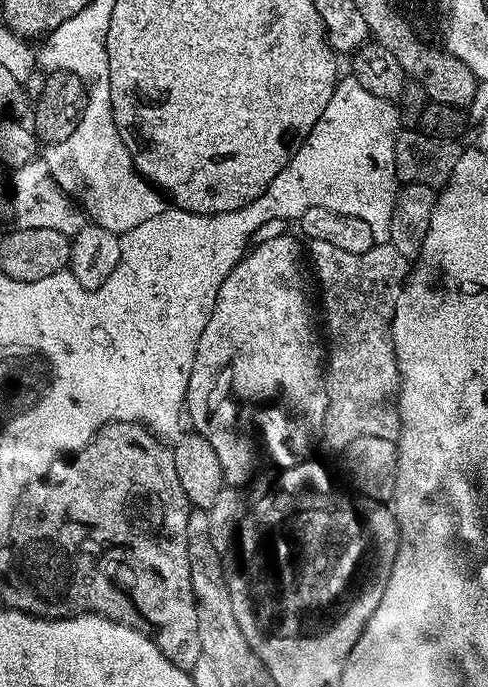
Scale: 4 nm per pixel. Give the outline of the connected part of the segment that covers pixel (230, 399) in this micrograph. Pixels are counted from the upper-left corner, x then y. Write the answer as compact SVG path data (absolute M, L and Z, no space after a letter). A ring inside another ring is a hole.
M272 236L269 240L264 240L260 245L253 247L242 259L234 266L234 270L230 270L230 274L226 274L226 278L222 282L222 286L218 290L218 298L214 302L214 310L210 314L210 322L206 322L206 330L202 330L202 338L198 338L198 350L196 351L196 357L194 358L194 370L190 370L190 386L188 387L188 398L186 401L186 416L187 419L192 419L191 427L195 431L199 432L202 438L206 438L206 442L210 442L210 446L214 446L214 454L218 454L218 462L222 466L224 471L225 481L232 486L240 486L244 479L251 474L256 468L256 448L261 448L274 463L277 464L277 469L283 470L286 468L293 468L295 464L299 464L301 460L305 459L309 455L308 452L312 448L312 424L316 427L316 430L323 429L324 415L326 414L326 402L328 401L328 391L324 385L324 374L326 371L326 348L322 343L322 332L318 327L318 316L312 313L312 300L308 297L308 280L310 284L310 276L306 271L306 248L303 243L299 244L292 236Z

